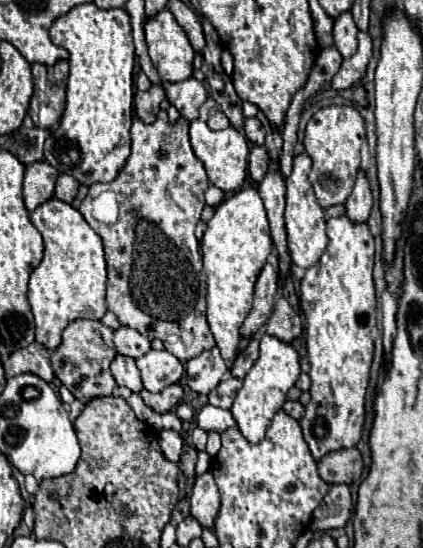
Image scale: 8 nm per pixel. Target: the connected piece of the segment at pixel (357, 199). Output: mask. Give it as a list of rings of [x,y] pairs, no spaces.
[[[359,170],[357,184],[355,184],[349,200],[345,202],[347,218],[349,218],[351,222],[355,222],[355,224],[367,222],[369,212],[371,212],[371,204],[373,204],[373,198],[371,198],[371,190],[369,190],[367,178],[365,178],[365,174]]]

